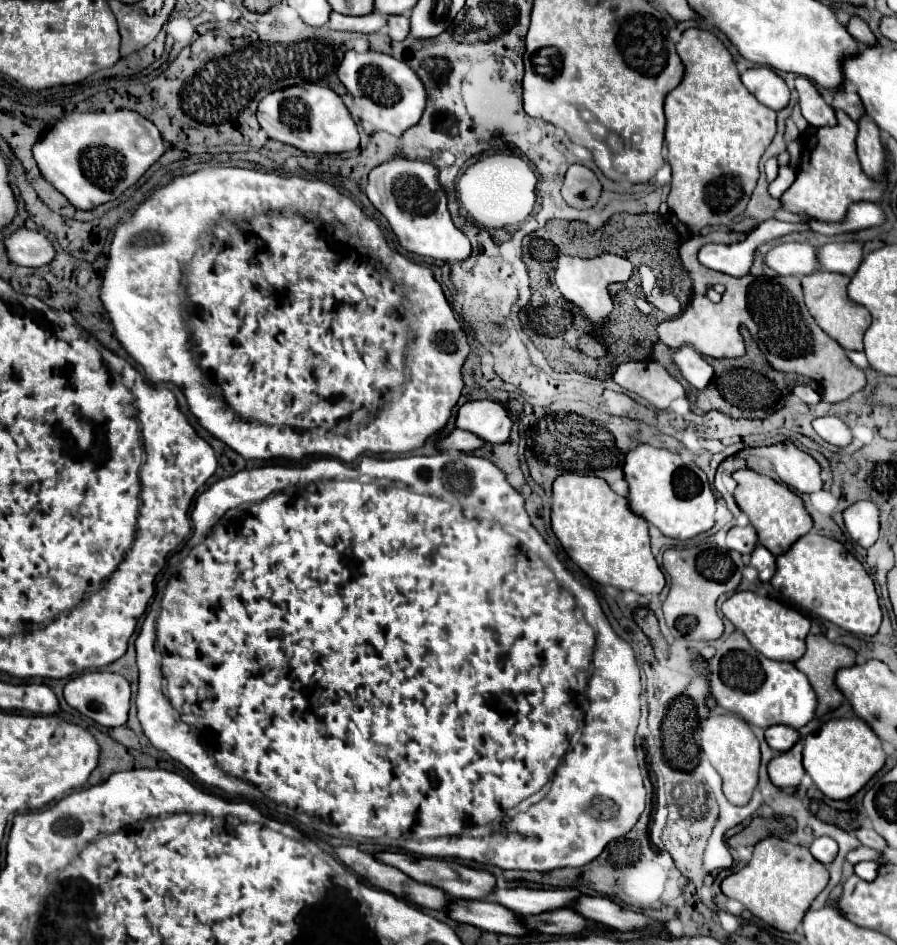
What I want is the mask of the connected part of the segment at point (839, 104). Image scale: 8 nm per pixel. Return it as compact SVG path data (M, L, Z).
M843 88L835 92L831 106L835 110L845 110L853 120L859 120L863 116L863 112L865 112L863 104L861 104L861 98L855 92L847 92Z

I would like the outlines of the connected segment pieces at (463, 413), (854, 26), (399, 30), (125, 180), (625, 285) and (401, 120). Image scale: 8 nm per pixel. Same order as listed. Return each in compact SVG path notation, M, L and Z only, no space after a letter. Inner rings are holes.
M473 400L459 408L455 428L473 432L485 444L503 444L509 440L511 420L499 402Z
M851 16L849 22L847 22L847 32L861 44L861 46L867 46L867 44L877 44L873 32L869 30L867 22L859 16Z
M389 16L387 34L397 42L405 40L409 34L409 18L407 16Z
M115 110L111 114L85 112L63 116L45 136L37 140L33 146L33 156L45 180L49 180L77 210L93 210L105 202L117 200L165 154L165 150L163 138L151 120L133 110Z
M635 270L635 274L627 280L627 282L619 282L619 284L611 284L609 286L611 298L615 302L615 310L611 314L613 324L609 324L609 340L615 340L615 350L609 352L609 360L617 366L621 362L629 362L629 360L645 360L651 356L651 348L653 344L659 340L655 328L659 326L659 318L649 318L645 314L641 314L635 306L635 300L643 296L641 290L641 278Z
M349 50L337 74L351 96L357 100L361 122L369 122L375 130L399 136L421 120L425 108L425 88L405 62L373 50L367 50L363 54Z

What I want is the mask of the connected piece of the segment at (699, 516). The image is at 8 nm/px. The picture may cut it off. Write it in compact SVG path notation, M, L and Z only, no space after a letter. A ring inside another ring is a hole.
M639 444L625 458L625 480L629 484L629 506L637 516L657 526L665 536L687 540L707 532L715 524L715 496L705 472L695 464L685 464L679 454L649 444Z

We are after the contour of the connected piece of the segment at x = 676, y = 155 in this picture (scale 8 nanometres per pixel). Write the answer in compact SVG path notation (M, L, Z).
M697 28L685 30L683 38L677 44L677 54L685 64L685 76L681 84L667 94L665 100L665 116L667 116L665 140L669 150L667 160L673 168L673 182L667 204L669 210L683 224L687 224L691 232L697 234L703 226L711 226L711 224L729 226L733 218L745 212L745 206L759 178L759 158L763 156L765 148L771 144L777 132L777 112L761 104L743 86L729 50L715 34Z

